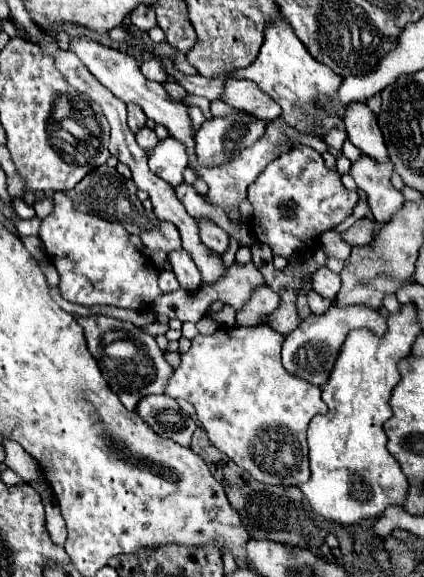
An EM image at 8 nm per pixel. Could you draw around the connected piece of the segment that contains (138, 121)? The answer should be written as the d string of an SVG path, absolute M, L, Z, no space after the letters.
M128 104L128 126L132 130L132 134L136 134L144 124L146 124L146 114L140 110L140 106L136 104Z

